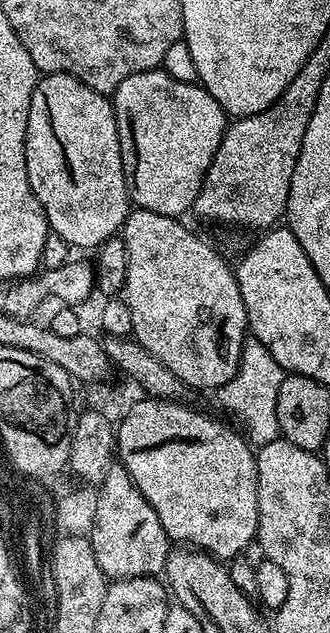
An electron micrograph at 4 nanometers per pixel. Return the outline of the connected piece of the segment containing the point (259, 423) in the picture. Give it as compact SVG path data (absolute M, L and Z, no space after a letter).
M248 338L240 354L240 366L236 374L224 386L217 389L218 400L239 420L241 431L251 445L261 446L270 440L279 439L278 419L276 418L276 397L280 395L280 382L284 382L287 372L268 354L264 342Z

